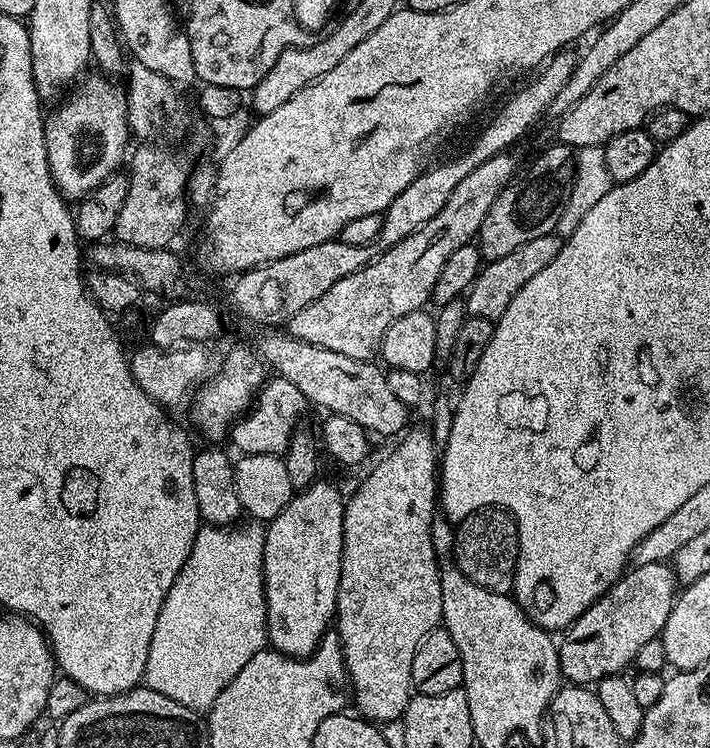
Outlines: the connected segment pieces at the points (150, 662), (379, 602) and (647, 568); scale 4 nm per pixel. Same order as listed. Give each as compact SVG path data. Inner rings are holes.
M260 522L237 523L235 526L204 526L194 538L194 546L178 574L174 578L174 586L166 594L162 602L162 610L158 614L158 622L154 626L154 638L150 638L150 650L146 654L146 666L144 667L143 683L150 690L158 694L166 694L166 698L174 698L174 702L182 702L182 706L192 709L193 712L200 714L205 710L211 709L212 703L226 690L226 686L254 658L254 654L265 651L268 644L268 623L266 622L266 598L264 597L264 529L265 525Z
M413 427L403 433L400 445L385 460L380 460L368 472L368 477L356 488L356 493L347 497L344 506L344 533L342 534L342 554L340 555L340 581L336 595L335 631L340 633L340 642L344 646L344 661L350 677L350 688L354 693L359 715L372 722L380 720L399 721L404 715L408 701L414 695L412 686L412 667L416 647L434 629L442 624L442 586L440 585L440 564L438 548L432 545L432 511L438 508L438 445L432 439L431 431Z
M667 563L629 567L611 589L581 615L588 620L584 636L592 640L592 644L588 644L588 652L596 648L596 640L604 640L604 644L608 644L608 668L627 669L627 664L631 665L635 661L640 647L645 642L657 639L663 632L677 595L676 574Z

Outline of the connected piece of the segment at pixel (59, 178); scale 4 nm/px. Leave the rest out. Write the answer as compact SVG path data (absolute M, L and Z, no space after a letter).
M85 75L71 89L72 97L61 99L55 105L57 108L47 113L44 121L46 158L52 180L60 195L72 202L89 196L103 180L113 176L119 169L116 167L123 160L125 163L129 151L128 97L125 89L111 84L107 75L95 75Z

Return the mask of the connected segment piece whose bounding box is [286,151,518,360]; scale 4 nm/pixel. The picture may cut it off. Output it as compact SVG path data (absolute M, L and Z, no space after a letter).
M511 151L500 152L486 158L482 166L470 170L458 186L446 198L446 206L430 218L414 234L402 238L393 248L385 248L380 257L369 259L364 268L354 274L346 274L322 298L310 302L288 321L286 328L291 335L311 344L346 354L346 358L366 360L375 357L378 345L384 339L386 330L402 314L419 312L432 299L434 282L442 274L442 266L458 246L473 243L480 235L480 227L490 214L490 206L513 180L517 179L516 160Z

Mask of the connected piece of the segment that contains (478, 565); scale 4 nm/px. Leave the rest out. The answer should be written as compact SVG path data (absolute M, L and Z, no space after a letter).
M485 508L459 521L457 528L460 529L456 532L454 563L460 567L462 574L466 574L470 582L486 590L511 593L512 583L516 577L518 551L516 521L512 519L512 516L502 508Z

